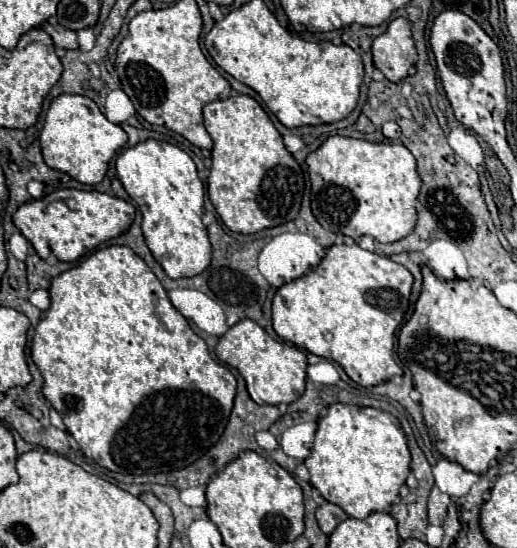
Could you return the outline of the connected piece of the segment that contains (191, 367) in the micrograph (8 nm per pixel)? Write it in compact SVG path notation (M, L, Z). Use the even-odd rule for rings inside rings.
M109 246L91 252L79 266L59 274L49 288L51 294L51 306L41 318L41 322L35 328L33 342L31 342L31 358L37 364L39 372L45 378L43 384L43 396L51 402L51 406L59 412L63 418L67 430L77 440L83 454L103 468L109 468L113 472L125 472L125 474L159 474L159 472L171 472L187 468L189 464L197 462L211 446L215 446L225 430L225 424L229 420L233 398L237 392L237 380L235 376L219 362L215 362L207 350L207 344L203 338L199 338L189 322L175 310L171 300L167 300L167 292L157 280L157 276L151 272L151 268L127 246Z

